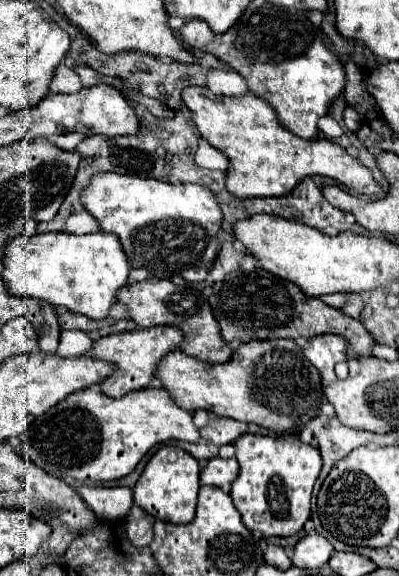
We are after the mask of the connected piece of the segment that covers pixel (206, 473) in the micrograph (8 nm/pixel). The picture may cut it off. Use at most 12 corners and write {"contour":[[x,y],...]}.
{"contour":[[212,458],[200,484],[228,488],[238,476],[234,458]]}

